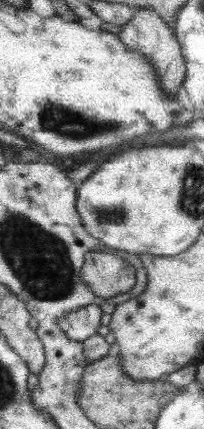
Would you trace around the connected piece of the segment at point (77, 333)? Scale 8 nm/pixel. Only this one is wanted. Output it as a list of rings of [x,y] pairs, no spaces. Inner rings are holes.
[[[97,304],[84,306],[67,313],[58,322],[60,331],[67,336],[67,339],[83,343],[92,335],[97,334],[97,328],[102,324],[101,309]]]

